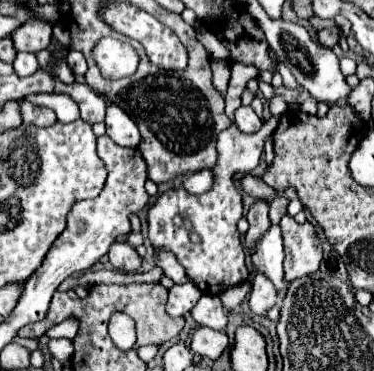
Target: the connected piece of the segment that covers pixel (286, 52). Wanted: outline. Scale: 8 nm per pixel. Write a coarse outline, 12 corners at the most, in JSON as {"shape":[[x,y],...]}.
{"shape":[[258,19],[268,45],[310,93],[301,111],[350,95],[338,57],[308,29]]}

